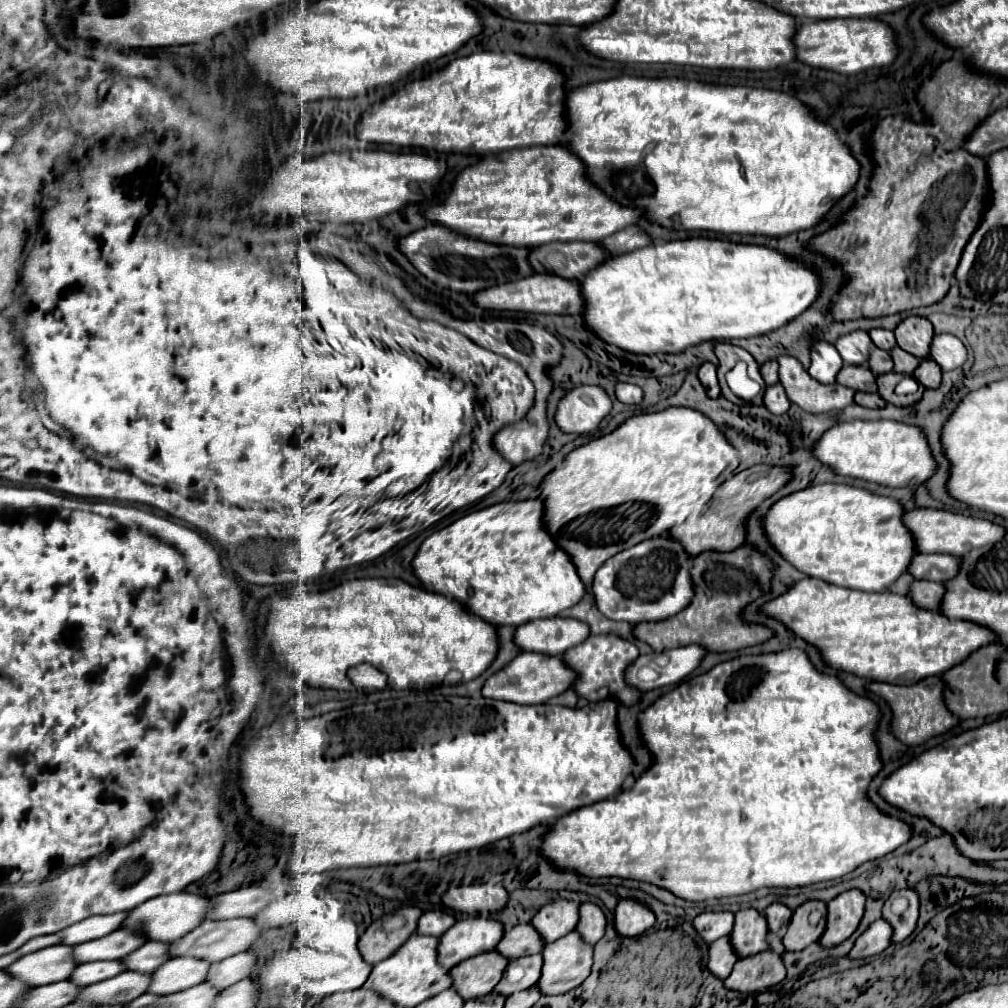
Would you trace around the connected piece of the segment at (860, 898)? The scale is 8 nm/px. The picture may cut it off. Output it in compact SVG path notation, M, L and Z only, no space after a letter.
M849 890L833 898L827 904L827 924L823 936L819 938L819 944L825 948L833 948L847 940L861 922L863 906L865 896L859 890Z

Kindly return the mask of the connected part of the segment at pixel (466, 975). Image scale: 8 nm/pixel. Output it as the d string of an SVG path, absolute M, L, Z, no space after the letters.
M495 950L467 958L461 964L457 964L455 968L451 968L451 974L449 974L453 980L451 988L463 1000L481 998L497 986L507 962L509 960L503 958Z

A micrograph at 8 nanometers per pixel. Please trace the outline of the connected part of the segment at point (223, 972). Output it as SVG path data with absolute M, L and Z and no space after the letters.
M241 952L241 954L235 954L231 958L225 958L217 964L213 964L207 974L207 982L211 982L211 986L215 986L217 990L223 990L223 988L233 986L235 982L251 976L255 966L257 966L255 954Z

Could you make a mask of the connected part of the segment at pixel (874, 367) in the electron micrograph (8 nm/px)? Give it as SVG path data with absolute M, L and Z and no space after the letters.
M873 346L873 350L869 352L869 370L873 372L873 374L885 374L885 372L891 372L893 370L893 366L891 366L891 356L889 356L889 352L885 352L885 350L879 350L879 348L875 348Z

